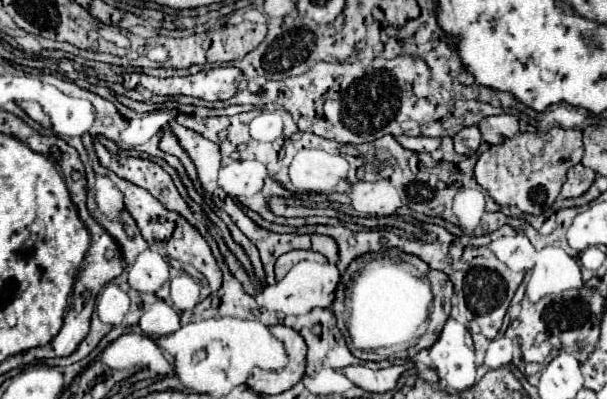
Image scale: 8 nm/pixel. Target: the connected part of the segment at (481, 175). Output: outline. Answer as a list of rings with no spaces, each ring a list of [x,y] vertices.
[[[551,128],[545,134],[517,134],[499,146],[489,146],[475,164],[477,182],[501,206],[517,206],[525,214],[549,210],[561,192],[567,170],[583,158],[581,130]]]

